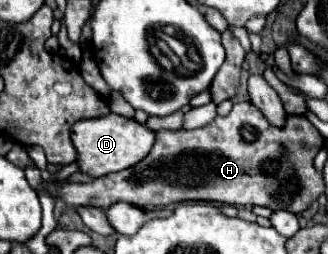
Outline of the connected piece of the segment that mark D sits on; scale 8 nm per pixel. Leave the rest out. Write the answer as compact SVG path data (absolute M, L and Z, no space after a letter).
M108 114L102 118L76 122L72 128L72 142L78 150L80 170L94 178L100 178L104 174L138 164L150 152L154 144L154 132L136 120L124 118L120 114Z

